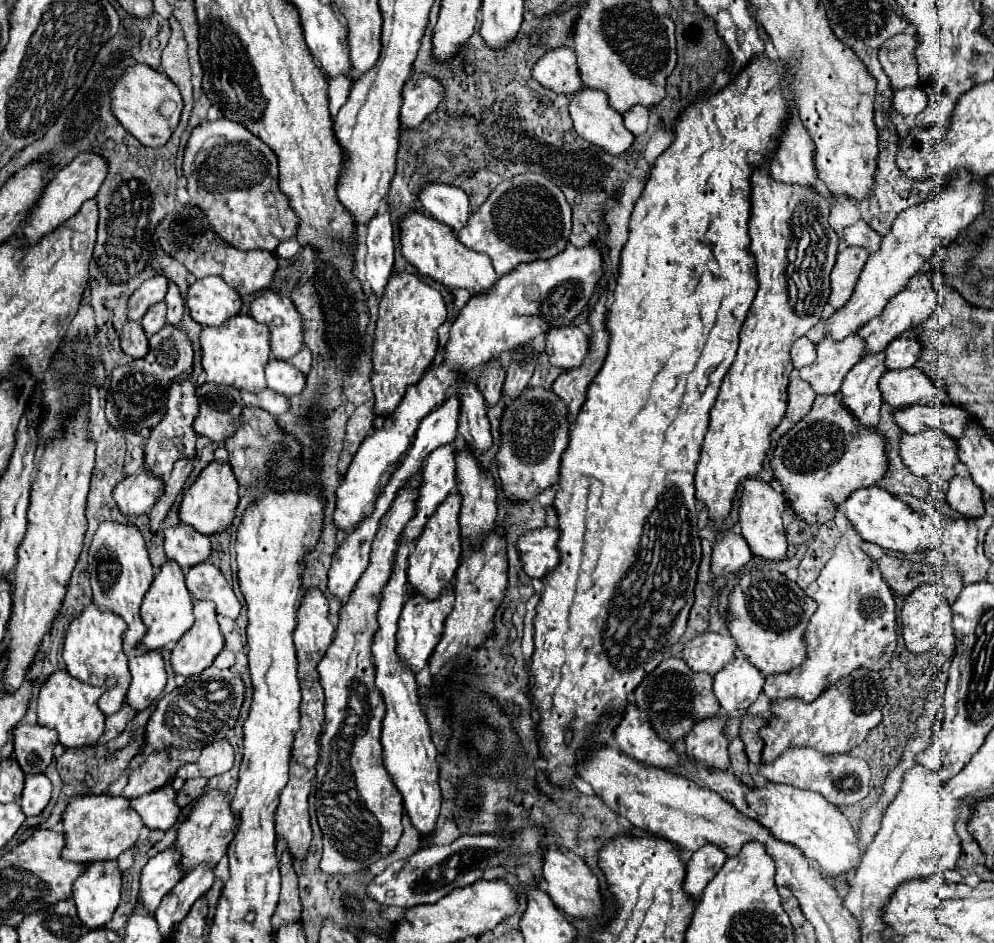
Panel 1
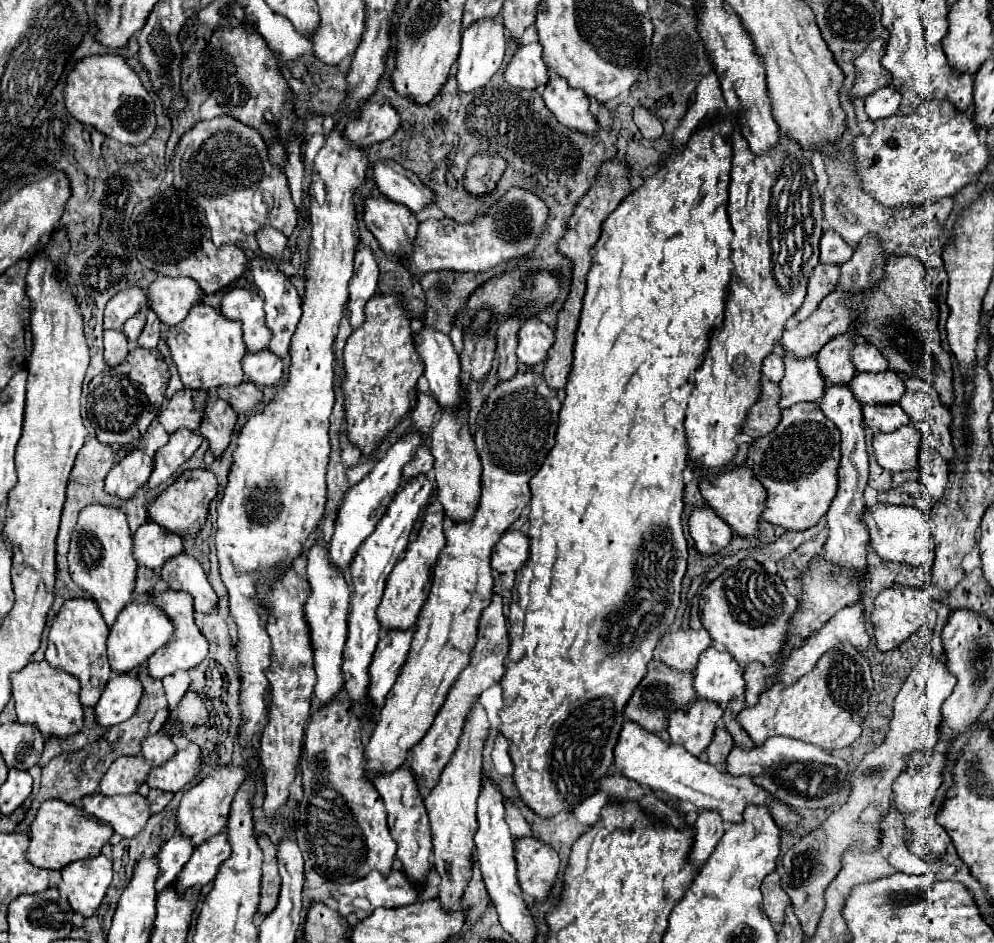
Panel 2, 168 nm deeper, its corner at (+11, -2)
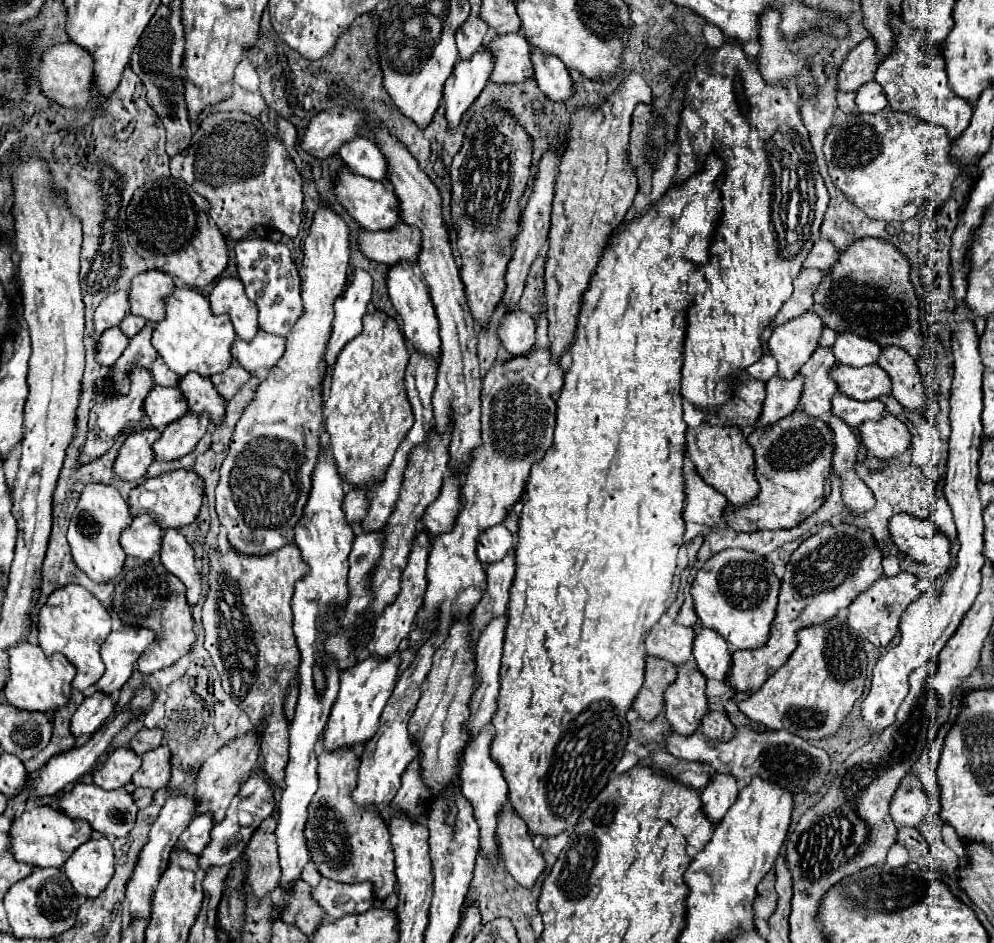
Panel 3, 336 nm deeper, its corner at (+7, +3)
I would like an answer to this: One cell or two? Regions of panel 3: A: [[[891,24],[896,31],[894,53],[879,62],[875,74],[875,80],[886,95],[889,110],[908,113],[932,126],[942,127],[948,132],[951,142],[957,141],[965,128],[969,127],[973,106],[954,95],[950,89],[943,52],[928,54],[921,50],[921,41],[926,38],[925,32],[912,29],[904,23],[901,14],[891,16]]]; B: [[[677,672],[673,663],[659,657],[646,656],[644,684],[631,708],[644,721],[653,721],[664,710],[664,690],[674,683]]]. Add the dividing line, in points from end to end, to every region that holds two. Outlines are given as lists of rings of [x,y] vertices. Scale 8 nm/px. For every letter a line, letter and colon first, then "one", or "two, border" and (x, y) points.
A: one
B: one

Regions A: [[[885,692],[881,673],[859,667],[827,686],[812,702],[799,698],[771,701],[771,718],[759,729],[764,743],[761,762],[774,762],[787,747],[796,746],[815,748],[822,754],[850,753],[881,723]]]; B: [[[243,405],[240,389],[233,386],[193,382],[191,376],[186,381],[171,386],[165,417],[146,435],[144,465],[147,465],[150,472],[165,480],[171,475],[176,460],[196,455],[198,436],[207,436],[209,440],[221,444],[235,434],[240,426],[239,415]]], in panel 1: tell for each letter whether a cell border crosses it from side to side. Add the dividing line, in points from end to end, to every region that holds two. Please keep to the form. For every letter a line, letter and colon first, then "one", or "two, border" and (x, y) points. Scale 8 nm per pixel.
A: one
B: two, border (199, 382), (195, 391), (198, 409), (191, 423), (192, 429), (198, 435)

